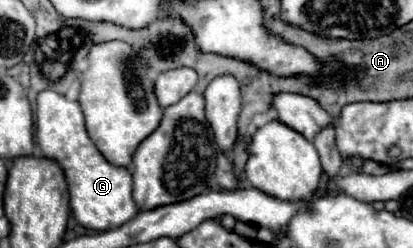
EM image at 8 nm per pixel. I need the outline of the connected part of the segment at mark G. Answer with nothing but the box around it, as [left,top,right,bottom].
[37,90,139,232]

